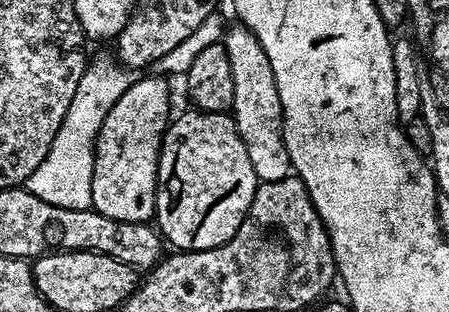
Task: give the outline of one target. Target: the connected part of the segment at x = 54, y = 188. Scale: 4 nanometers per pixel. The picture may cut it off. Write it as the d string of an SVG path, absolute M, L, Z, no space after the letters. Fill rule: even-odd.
M110 57L90 60L86 64L83 79L79 79L79 87L75 87L75 99L71 99L71 107L67 107L67 115L55 135L55 143L51 143L51 151L47 151L47 159L43 159L43 163L39 163L39 167L35 167L33 174L25 180L24 188L31 195L43 199L43 203L55 203L55 207L68 209L93 208L91 183L97 136L111 107L115 107L123 91L127 91L135 80L126 66Z

